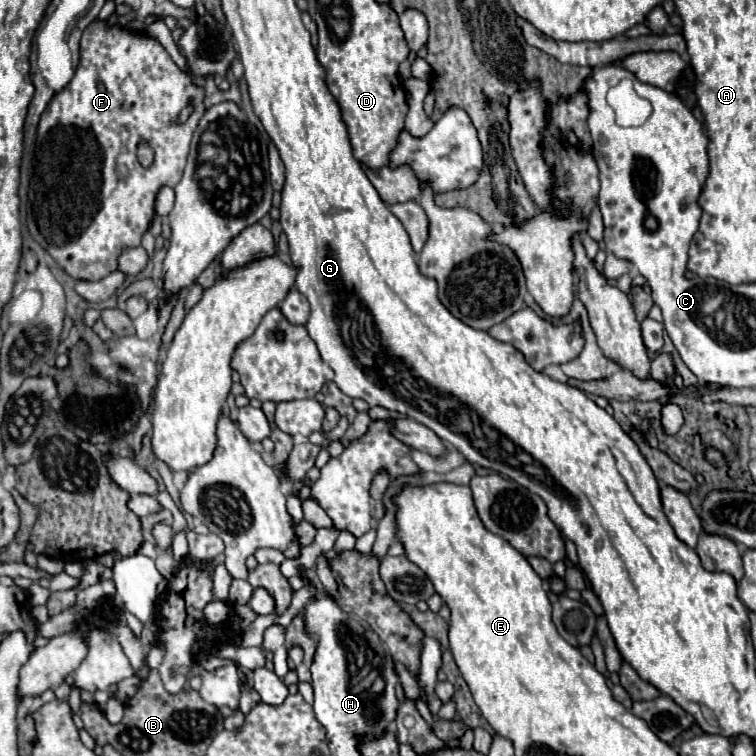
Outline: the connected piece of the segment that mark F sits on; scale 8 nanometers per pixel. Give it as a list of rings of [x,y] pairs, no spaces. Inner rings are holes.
[[[94,20],[94,24],[90,24],[90,28],[86,28],[86,32],[82,34],[80,40],[80,64],[76,68],[74,78],[68,82],[68,86],[54,94],[54,98],[50,100],[48,108],[44,110],[40,124],[38,124],[38,138],[36,138],[36,152],[28,150],[22,162],[22,168],[28,170],[28,180],[30,180],[30,190],[28,190],[28,226],[32,230],[32,236],[36,236],[36,242],[40,242],[40,246],[66,270],[66,274],[70,274],[76,280],[100,280],[104,276],[108,276],[110,272],[114,272],[116,260],[122,254],[122,250],[138,246],[142,234],[148,230],[152,218],[154,218],[154,202],[156,202],[156,194],[162,186],[176,186],[178,180],[182,178],[182,170],[186,166],[186,158],[188,158],[188,146],[190,146],[190,138],[194,134],[194,128],[198,126],[198,120],[204,114],[204,90],[198,88],[192,78],[182,72],[172,58],[168,56],[168,52],[160,46],[160,42],[148,38],[144,32],[130,32],[124,28],[108,28],[106,22]],[[192,106],[192,114],[184,124],[174,124],[174,120],[178,118],[178,114],[182,112],[182,108]],[[140,140],[146,140],[152,150],[154,150],[154,162],[150,168],[142,168],[142,164],[136,158],[136,146]]]

